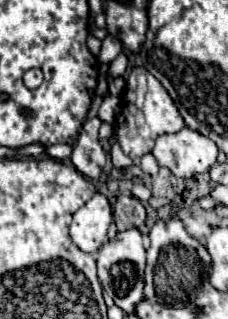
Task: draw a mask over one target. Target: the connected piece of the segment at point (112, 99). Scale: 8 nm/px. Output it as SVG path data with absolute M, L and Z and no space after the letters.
M107 95L99 107L99 119L101 121L107 121L107 123L113 123L115 115L119 113L119 97L115 95Z

